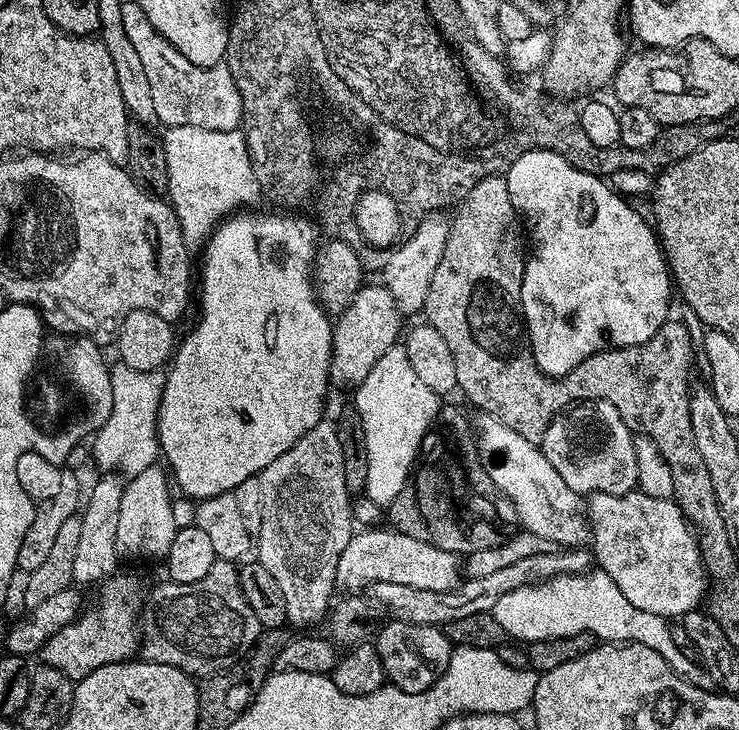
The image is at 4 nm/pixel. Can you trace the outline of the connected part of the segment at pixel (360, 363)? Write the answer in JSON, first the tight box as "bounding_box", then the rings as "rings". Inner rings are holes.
{"bounding_box":[328,282,402,390],"rings":[[[368,282],[358,290],[358,294],[354,294],[354,302],[350,302],[350,306],[346,306],[346,310],[339,313],[335,320],[328,378],[333,389],[355,390],[364,381],[366,374],[374,370],[374,362],[378,362],[378,358],[382,358],[386,350],[397,347],[402,336],[402,313],[383,283]]]}

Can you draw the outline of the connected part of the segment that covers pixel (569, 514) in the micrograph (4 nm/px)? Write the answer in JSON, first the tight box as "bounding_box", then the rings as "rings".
{"bounding_box":[474,416,590,550],"rings":[[[477,416],[476,428],[480,431],[480,437],[474,441],[474,447],[480,458],[480,467],[489,475],[489,485],[492,488],[496,487],[512,503],[512,508],[520,519],[519,527],[530,534],[538,534],[538,538],[546,538],[552,545],[564,550],[587,545],[590,540],[590,529],[585,501],[581,493],[570,490],[570,486],[566,486],[566,481],[558,475],[558,470],[550,466],[550,458],[546,458],[543,447],[531,444],[494,416]]]}

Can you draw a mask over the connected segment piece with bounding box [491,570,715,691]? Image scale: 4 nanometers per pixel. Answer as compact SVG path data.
M599 570L578 572L574 576L555 576L540 584L510 590L510 594L502 594L502 598L498 598L491 613L498 626L502 626L505 637L516 642L562 638L570 634L593 632L600 642L631 642L650 646L654 654L662 654L665 662L679 676L686 678L691 685L708 691L715 687L710 674L704 671L687 651L684 653L676 645L676 636L668 625L671 623L658 614L638 610L638 606L633 606L627 600L626 594L622 594L622 590L614 586L614 578Z

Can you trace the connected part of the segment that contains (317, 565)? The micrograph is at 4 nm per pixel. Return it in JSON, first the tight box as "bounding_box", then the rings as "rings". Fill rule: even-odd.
{"bounding_box":[258,420,354,630],"rings":[[[323,420],[258,476],[262,488],[258,562],[270,570],[282,589],[288,624],[296,630],[311,629],[311,624],[321,623],[328,616],[334,600],[332,591],[338,588],[338,558],[354,535],[353,497],[348,496],[343,448],[335,423]]]}

